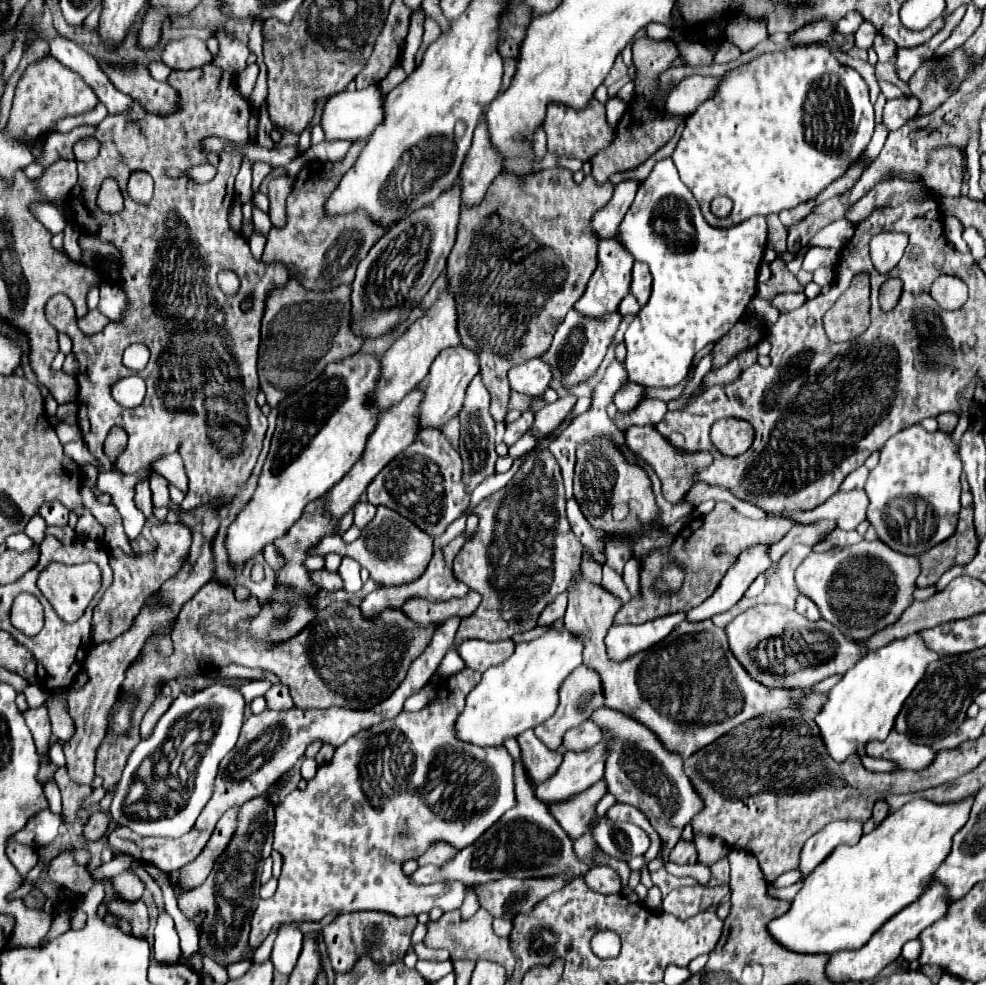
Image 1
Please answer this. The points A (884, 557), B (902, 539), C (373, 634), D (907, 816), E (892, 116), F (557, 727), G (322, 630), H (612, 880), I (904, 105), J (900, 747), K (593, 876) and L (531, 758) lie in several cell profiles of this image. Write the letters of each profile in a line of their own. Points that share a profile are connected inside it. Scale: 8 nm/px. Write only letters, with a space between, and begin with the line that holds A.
A
B
C G
D
E I
F
H K
J
L

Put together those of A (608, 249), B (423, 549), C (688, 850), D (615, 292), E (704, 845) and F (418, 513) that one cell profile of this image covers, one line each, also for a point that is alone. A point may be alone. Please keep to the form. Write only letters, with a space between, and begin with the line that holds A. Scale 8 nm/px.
A D
B
C
E
F

